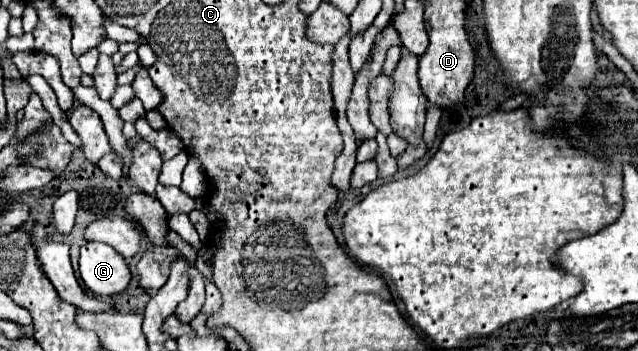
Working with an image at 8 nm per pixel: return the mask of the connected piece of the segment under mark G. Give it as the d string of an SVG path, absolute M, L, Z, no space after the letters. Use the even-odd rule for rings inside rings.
M85 241L81 245L79 271L87 289L97 297L117 295L131 281L131 271L123 255L99 241Z

